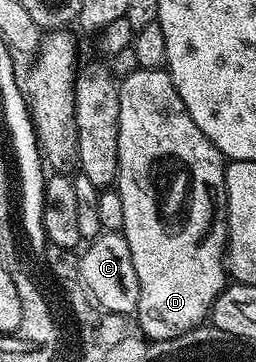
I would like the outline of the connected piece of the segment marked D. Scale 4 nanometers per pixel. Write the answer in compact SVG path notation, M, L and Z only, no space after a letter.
M165 69L161 70L136 70L127 78L121 79L118 95L120 96L120 140L118 141L118 180L116 189L120 196L120 201L124 203L124 224L120 233L128 240L128 252L132 252L132 268L136 268L136 276L140 284L140 300L136 311L137 327L146 334L146 337L153 341L164 341L169 338L180 337L184 333L192 329L196 329L203 325L211 317L214 301L220 296L220 292L226 289L228 285L228 267L226 264L226 164L227 159L222 157L222 153L216 148L216 144L212 144L212 140L208 140L208 136L204 136L204 132L200 132L200 128L196 128L196 120L192 120L192 116L188 116L188 108L184 108L184 100L180 100L180 92L176 92L176 88L172 84L169 73Z

